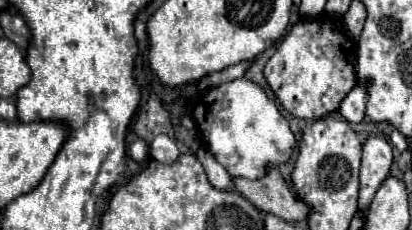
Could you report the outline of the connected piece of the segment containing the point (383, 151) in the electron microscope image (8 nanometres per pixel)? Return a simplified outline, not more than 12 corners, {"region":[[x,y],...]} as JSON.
{"region":[[363,143],[359,209],[367,209],[393,163],[391,143]]}

